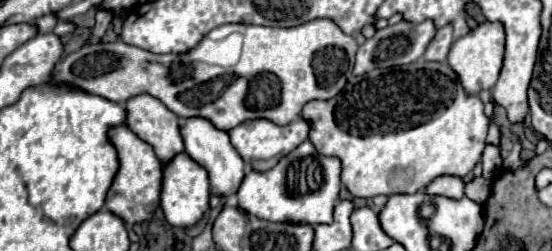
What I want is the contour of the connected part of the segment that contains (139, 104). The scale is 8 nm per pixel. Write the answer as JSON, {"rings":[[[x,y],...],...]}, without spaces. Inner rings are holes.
{"rings":[[[139,94],[133,96],[131,100],[125,102],[125,112],[127,112],[127,126],[147,144],[153,146],[157,158],[161,162],[169,162],[175,154],[183,152],[183,138],[179,134],[179,116],[175,116],[161,100],[157,100],[151,94]]]}

